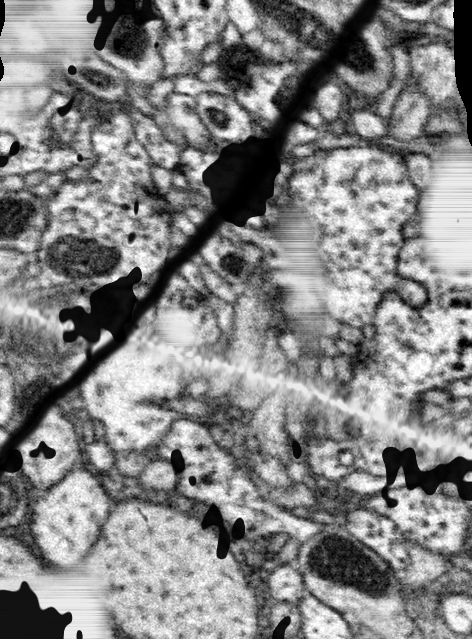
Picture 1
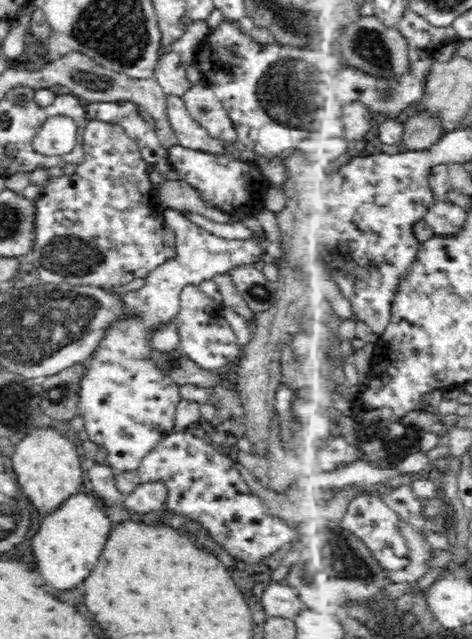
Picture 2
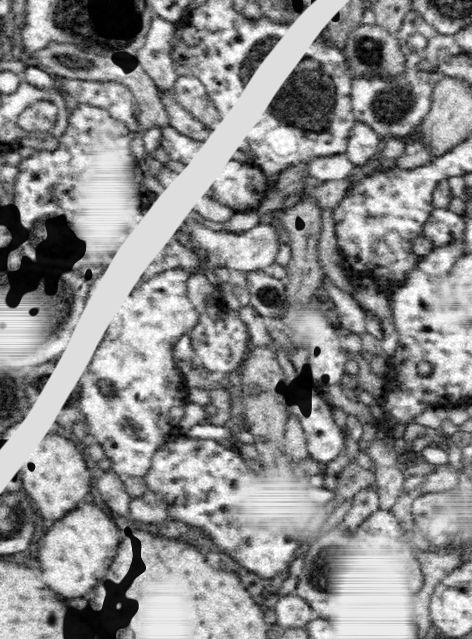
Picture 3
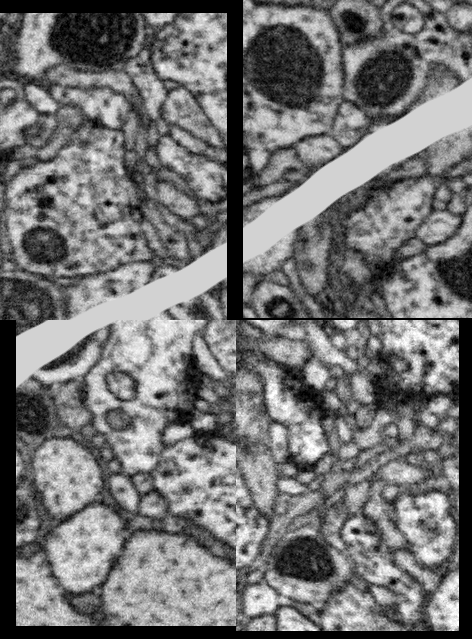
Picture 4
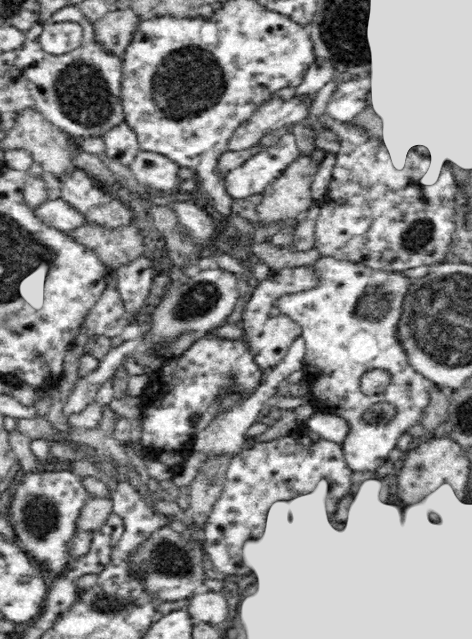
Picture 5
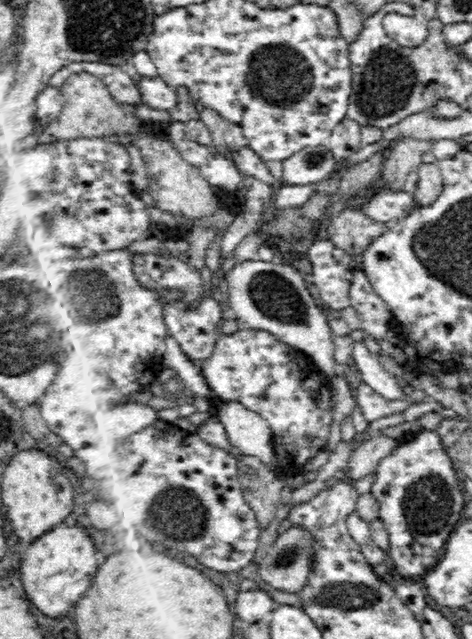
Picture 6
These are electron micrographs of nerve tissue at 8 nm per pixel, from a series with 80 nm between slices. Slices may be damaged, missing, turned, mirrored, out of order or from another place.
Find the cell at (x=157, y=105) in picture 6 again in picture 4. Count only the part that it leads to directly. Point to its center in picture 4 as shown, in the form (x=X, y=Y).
(x=180, y=106)

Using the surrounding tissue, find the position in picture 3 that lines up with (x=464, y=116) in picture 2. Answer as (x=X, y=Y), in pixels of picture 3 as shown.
(x=469, y=128)

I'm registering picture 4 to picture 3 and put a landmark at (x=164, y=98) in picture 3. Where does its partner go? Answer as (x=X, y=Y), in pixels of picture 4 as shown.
(x=157, y=107)

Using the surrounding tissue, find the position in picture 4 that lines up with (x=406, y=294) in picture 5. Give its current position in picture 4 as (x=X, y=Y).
(x=48, y=295)

